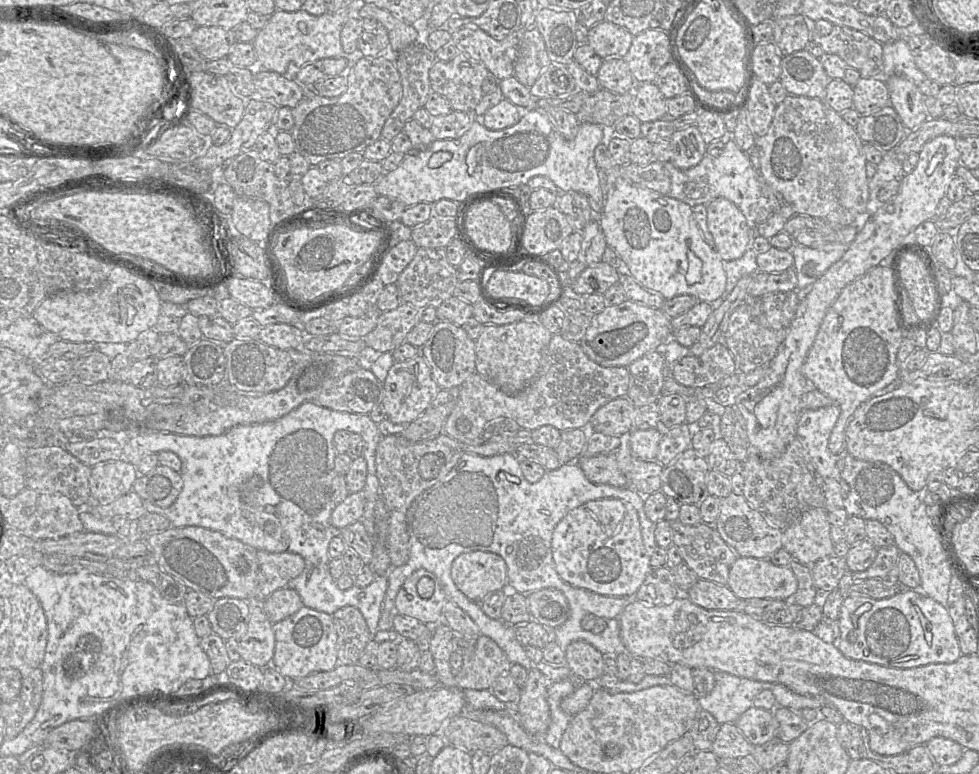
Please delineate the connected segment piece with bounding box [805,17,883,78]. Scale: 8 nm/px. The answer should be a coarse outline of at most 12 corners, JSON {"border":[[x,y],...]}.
{"border":[[846,26],[810,40],[861,77],[882,77],[883,44]]}

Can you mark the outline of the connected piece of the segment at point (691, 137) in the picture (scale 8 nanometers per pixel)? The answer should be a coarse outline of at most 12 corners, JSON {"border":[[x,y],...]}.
{"border":[[696,125],[676,130],[670,162],[686,170],[707,145]]}

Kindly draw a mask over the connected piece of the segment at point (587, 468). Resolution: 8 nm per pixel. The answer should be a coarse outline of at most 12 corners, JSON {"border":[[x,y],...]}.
{"border":[[615,452],[580,456],[577,464],[589,481],[628,487]]}

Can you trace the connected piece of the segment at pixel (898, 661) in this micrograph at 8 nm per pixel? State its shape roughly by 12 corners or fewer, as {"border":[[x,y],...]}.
{"border":[[920,590],[849,596],[837,648],[899,669],[961,657],[947,609]]}

